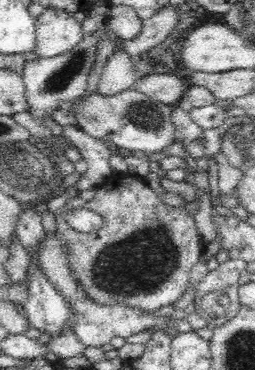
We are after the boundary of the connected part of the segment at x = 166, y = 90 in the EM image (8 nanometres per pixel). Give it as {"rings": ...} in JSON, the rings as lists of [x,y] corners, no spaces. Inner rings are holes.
{"rings":[[[151,73],[135,80],[133,89],[170,106],[178,105],[183,94],[183,82],[173,73]]]}

